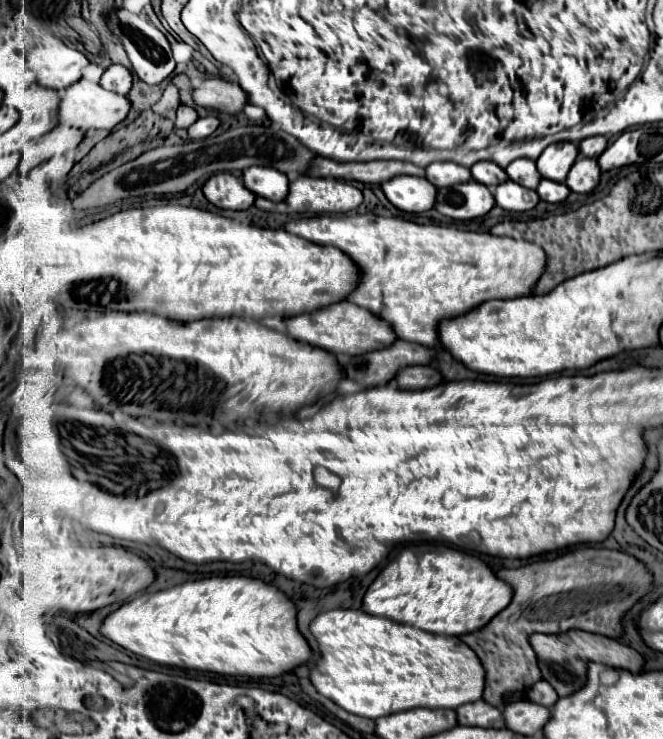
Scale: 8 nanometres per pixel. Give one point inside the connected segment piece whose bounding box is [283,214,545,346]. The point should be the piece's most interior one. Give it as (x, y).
(412, 275)

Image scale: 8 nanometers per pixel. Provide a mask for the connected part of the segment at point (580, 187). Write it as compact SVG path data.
M579 156L569 170L569 176L567 176L565 184L569 186L571 192L587 194L599 184L599 174L601 172L599 172L599 164L597 164L595 158Z

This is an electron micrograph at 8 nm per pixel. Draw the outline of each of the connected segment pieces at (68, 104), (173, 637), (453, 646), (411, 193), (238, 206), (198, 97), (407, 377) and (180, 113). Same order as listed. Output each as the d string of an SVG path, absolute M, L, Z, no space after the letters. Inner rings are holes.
M90 63L83 70L83 75L79 82L69 86L67 90L59 92L61 102L59 102L59 122L71 128L77 128L81 132L87 130L113 130L129 112L129 100L125 96L117 96L113 92L105 92L99 81L106 68Z
M245 576L189 580L159 592L145 592L111 612L99 632L157 664L225 676L271 678L311 656L309 644L297 630L295 604L279 588Z
M329 610L321 612L309 624L313 638L319 644L321 658L313 664L309 672L309 680L315 690L333 700L343 710L377 720L381 716L389 716L395 712L411 710L411 708L457 708L465 702L481 700L485 672L477 654L463 644L459 638L445 638L421 632L411 626L397 624L389 618L379 618L365 614L363 610Z
M395 176L381 184L387 200L403 212L425 212L433 208L437 188L425 178L417 176Z
M231 172L213 174L205 182L203 192L211 204L225 210L247 210L255 202L255 194L249 192Z
M207 78L193 88L193 102L207 110L235 114L247 104L247 94L223 78Z
M405 366L397 372L395 384L401 390L421 390L439 384L439 372L431 366Z
M179 106L177 108L175 128L189 128L195 120L197 120L197 112L193 108L189 108L189 106Z

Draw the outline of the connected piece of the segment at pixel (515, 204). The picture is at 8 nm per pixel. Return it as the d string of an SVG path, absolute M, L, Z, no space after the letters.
M507 180L495 188L495 202L503 210L509 212L524 212L537 206L539 196L535 190L529 190L513 180Z

